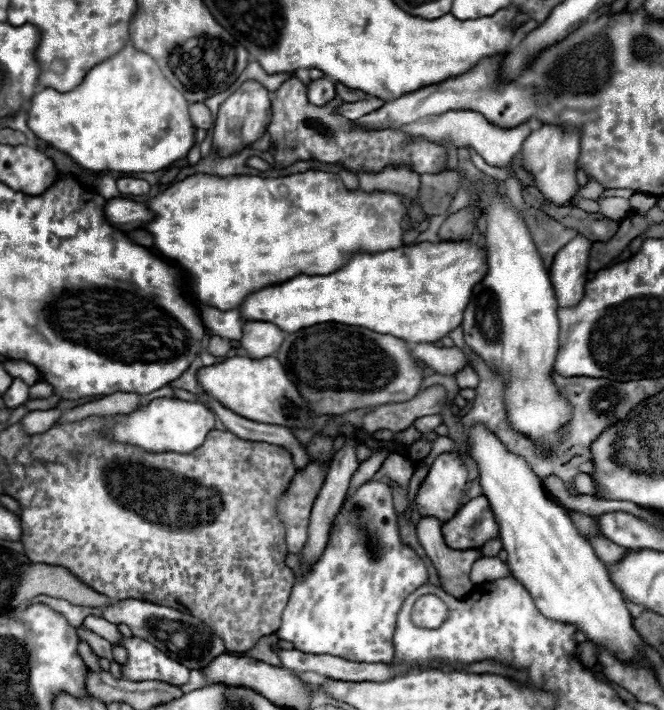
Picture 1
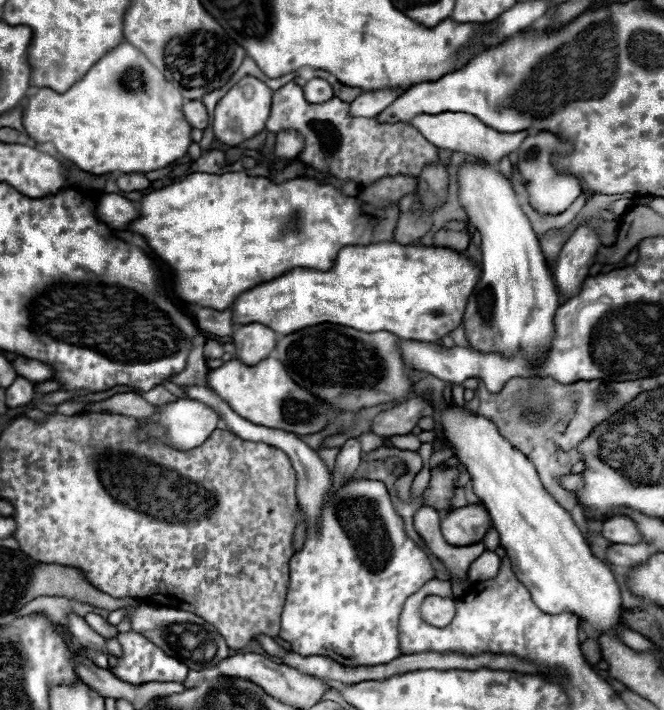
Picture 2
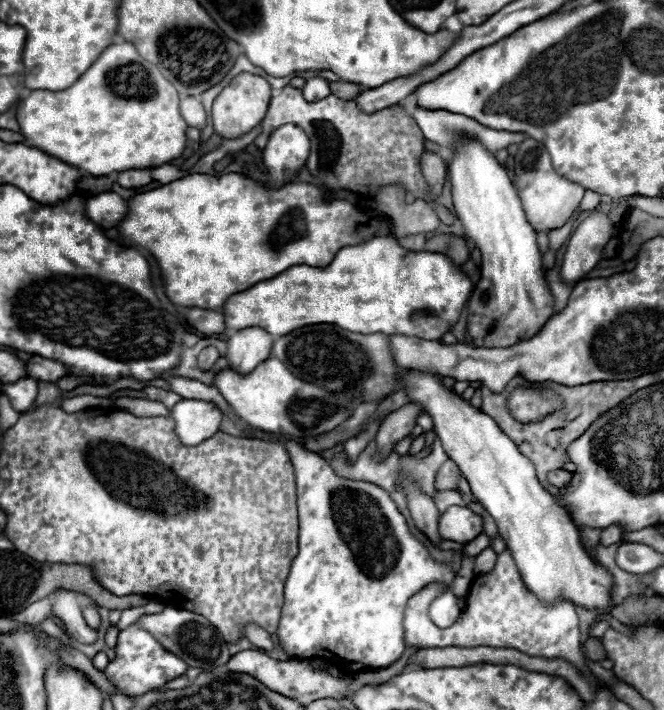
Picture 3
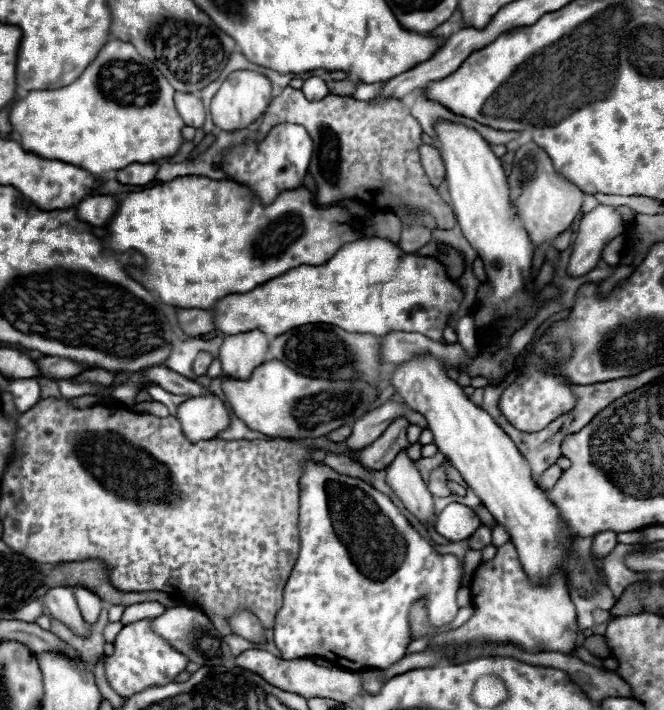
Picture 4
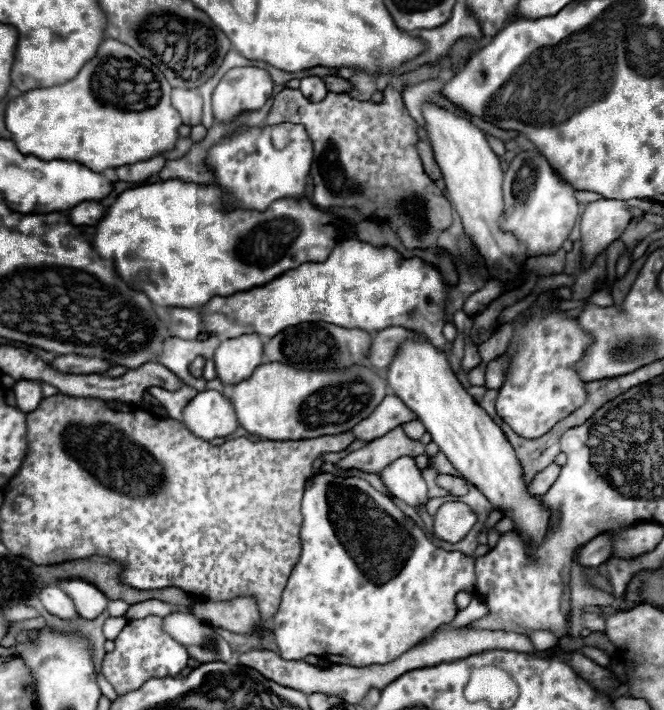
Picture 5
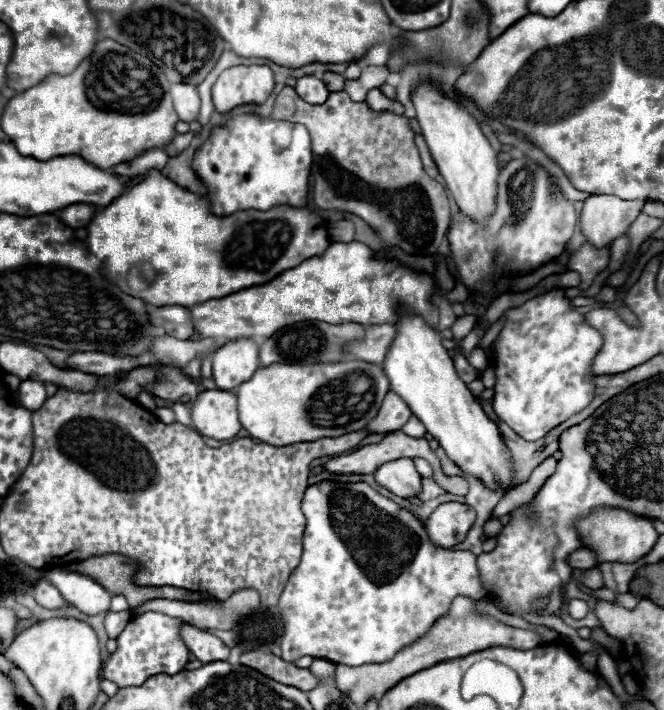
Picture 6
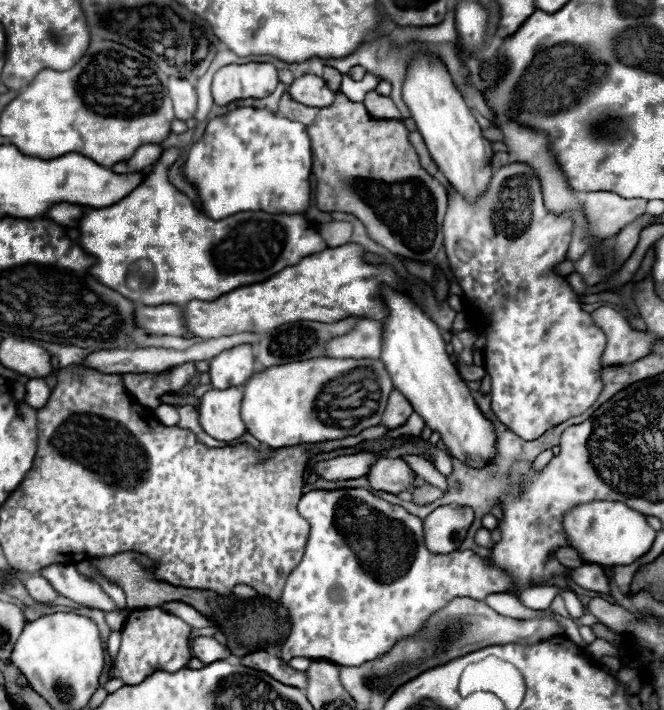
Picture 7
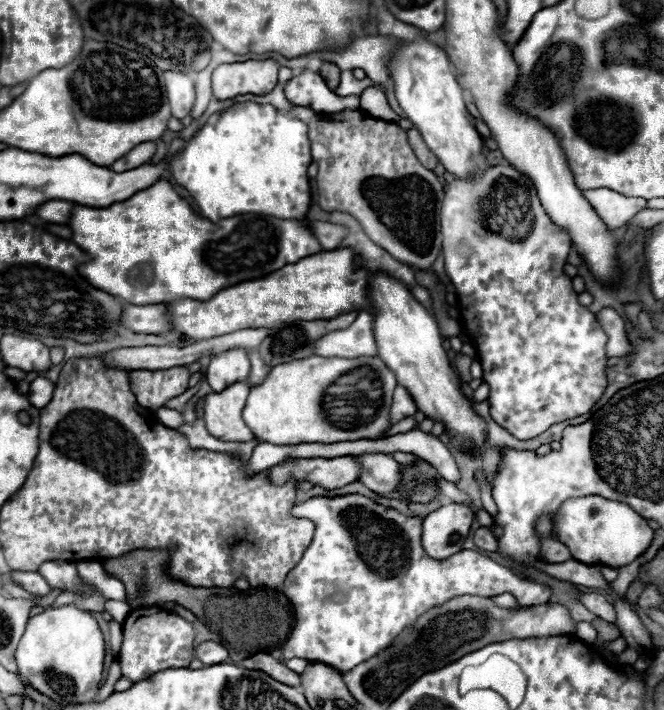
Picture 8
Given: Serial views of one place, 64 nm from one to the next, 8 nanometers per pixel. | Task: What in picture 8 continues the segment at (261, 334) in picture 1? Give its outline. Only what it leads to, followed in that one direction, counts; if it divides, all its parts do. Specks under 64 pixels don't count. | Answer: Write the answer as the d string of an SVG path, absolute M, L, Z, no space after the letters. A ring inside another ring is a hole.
M232 348L222 354L216 354L206 368L206 380L214 392L222 392L226 386L236 382L246 382L248 376L250 358L246 348Z

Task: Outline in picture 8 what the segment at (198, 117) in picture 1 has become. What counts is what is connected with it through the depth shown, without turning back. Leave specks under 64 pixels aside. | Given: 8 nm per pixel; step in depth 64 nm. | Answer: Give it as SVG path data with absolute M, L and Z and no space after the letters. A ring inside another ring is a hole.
M164 72L164 78L166 78L166 92L168 92L172 116L182 120L192 112L196 102L194 82L188 78L188 74L182 72Z

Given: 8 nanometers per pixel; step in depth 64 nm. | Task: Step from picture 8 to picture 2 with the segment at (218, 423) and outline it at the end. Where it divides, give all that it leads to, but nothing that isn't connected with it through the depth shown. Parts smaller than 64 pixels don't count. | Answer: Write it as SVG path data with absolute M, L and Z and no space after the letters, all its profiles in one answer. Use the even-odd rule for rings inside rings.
M176 400L176 402L168 402L168 404L160 406L150 418L144 418L140 422L142 424L152 422L152 424L166 426L166 442L170 442L170 446L174 446L178 450L192 450L192 448L200 446L216 430L218 414L198 400Z

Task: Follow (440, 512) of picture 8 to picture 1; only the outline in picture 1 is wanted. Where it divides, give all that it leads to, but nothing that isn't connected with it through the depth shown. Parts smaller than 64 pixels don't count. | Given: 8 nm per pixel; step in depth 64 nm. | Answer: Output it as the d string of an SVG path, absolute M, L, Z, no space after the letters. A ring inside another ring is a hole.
M484 494L468 500L452 520L442 524L442 538L452 550L482 548L498 534L500 526Z

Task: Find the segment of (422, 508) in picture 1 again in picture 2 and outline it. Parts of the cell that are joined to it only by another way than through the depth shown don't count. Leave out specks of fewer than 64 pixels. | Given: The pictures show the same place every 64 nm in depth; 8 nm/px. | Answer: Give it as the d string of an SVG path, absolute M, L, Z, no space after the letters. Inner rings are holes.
M440 466L438 470L434 470L430 484L428 484L426 492L422 494L424 506L430 506L430 508L438 510L440 514L452 510L450 502L454 498L454 490L456 490L454 484L458 478L460 478L460 472L456 466L450 466L450 468Z

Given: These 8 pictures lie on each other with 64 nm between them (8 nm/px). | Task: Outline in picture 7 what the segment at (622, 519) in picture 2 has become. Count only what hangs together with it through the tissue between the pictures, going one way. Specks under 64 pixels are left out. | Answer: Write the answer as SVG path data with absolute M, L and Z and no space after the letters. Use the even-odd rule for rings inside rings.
M560 548L560 550L556 552L556 558L558 558L560 564L564 564L564 566L568 566L568 568L578 568L578 566L588 564L586 560L580 558L580 554L578 554L574 548Z

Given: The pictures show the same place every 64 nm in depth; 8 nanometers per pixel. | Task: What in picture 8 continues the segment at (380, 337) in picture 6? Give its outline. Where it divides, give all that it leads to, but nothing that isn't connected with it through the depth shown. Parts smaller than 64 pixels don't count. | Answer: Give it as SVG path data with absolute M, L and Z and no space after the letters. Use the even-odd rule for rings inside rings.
M360 312L358 318L346 328L336 330L322 336L314 346L318 356L332 358L358 358L378 354L376 338L374 338L374 318L368 312Z

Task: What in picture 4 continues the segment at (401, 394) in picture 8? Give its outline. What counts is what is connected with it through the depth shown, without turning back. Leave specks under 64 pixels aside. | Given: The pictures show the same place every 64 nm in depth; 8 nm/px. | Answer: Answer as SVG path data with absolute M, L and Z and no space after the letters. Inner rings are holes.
M384 402L380 408L368 412L366 416L362 416L354 426L352 426L352 434L350 438L346 440L346 446L352 450L352 452L358 452L358 450L364 450L366 446L370 446L384 430L386 426L400 414L406 414L408 420L412 424L418 424L422 428L428 426L426 418L420 414L420 412L414 412L406 406L398 406L396 402Z

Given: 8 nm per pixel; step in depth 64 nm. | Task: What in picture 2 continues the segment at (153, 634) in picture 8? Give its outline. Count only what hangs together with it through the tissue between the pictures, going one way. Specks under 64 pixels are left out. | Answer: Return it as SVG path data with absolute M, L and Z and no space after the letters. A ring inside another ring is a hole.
M136 632L118 634L122 646L122 658L118 666L110 670L116 678L130 684L144 682L184 682L188 676L188 666L176 658L162 652L150 640Z

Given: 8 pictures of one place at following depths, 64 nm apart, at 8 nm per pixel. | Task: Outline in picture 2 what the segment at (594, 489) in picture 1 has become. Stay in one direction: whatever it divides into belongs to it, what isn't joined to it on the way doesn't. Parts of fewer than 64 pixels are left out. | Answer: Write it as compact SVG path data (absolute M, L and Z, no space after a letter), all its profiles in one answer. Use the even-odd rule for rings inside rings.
M570 474L570 476L562 478L560 484L562 484L566 490L582 490L582 486L584 486L584 478L582 478L580 474Z

